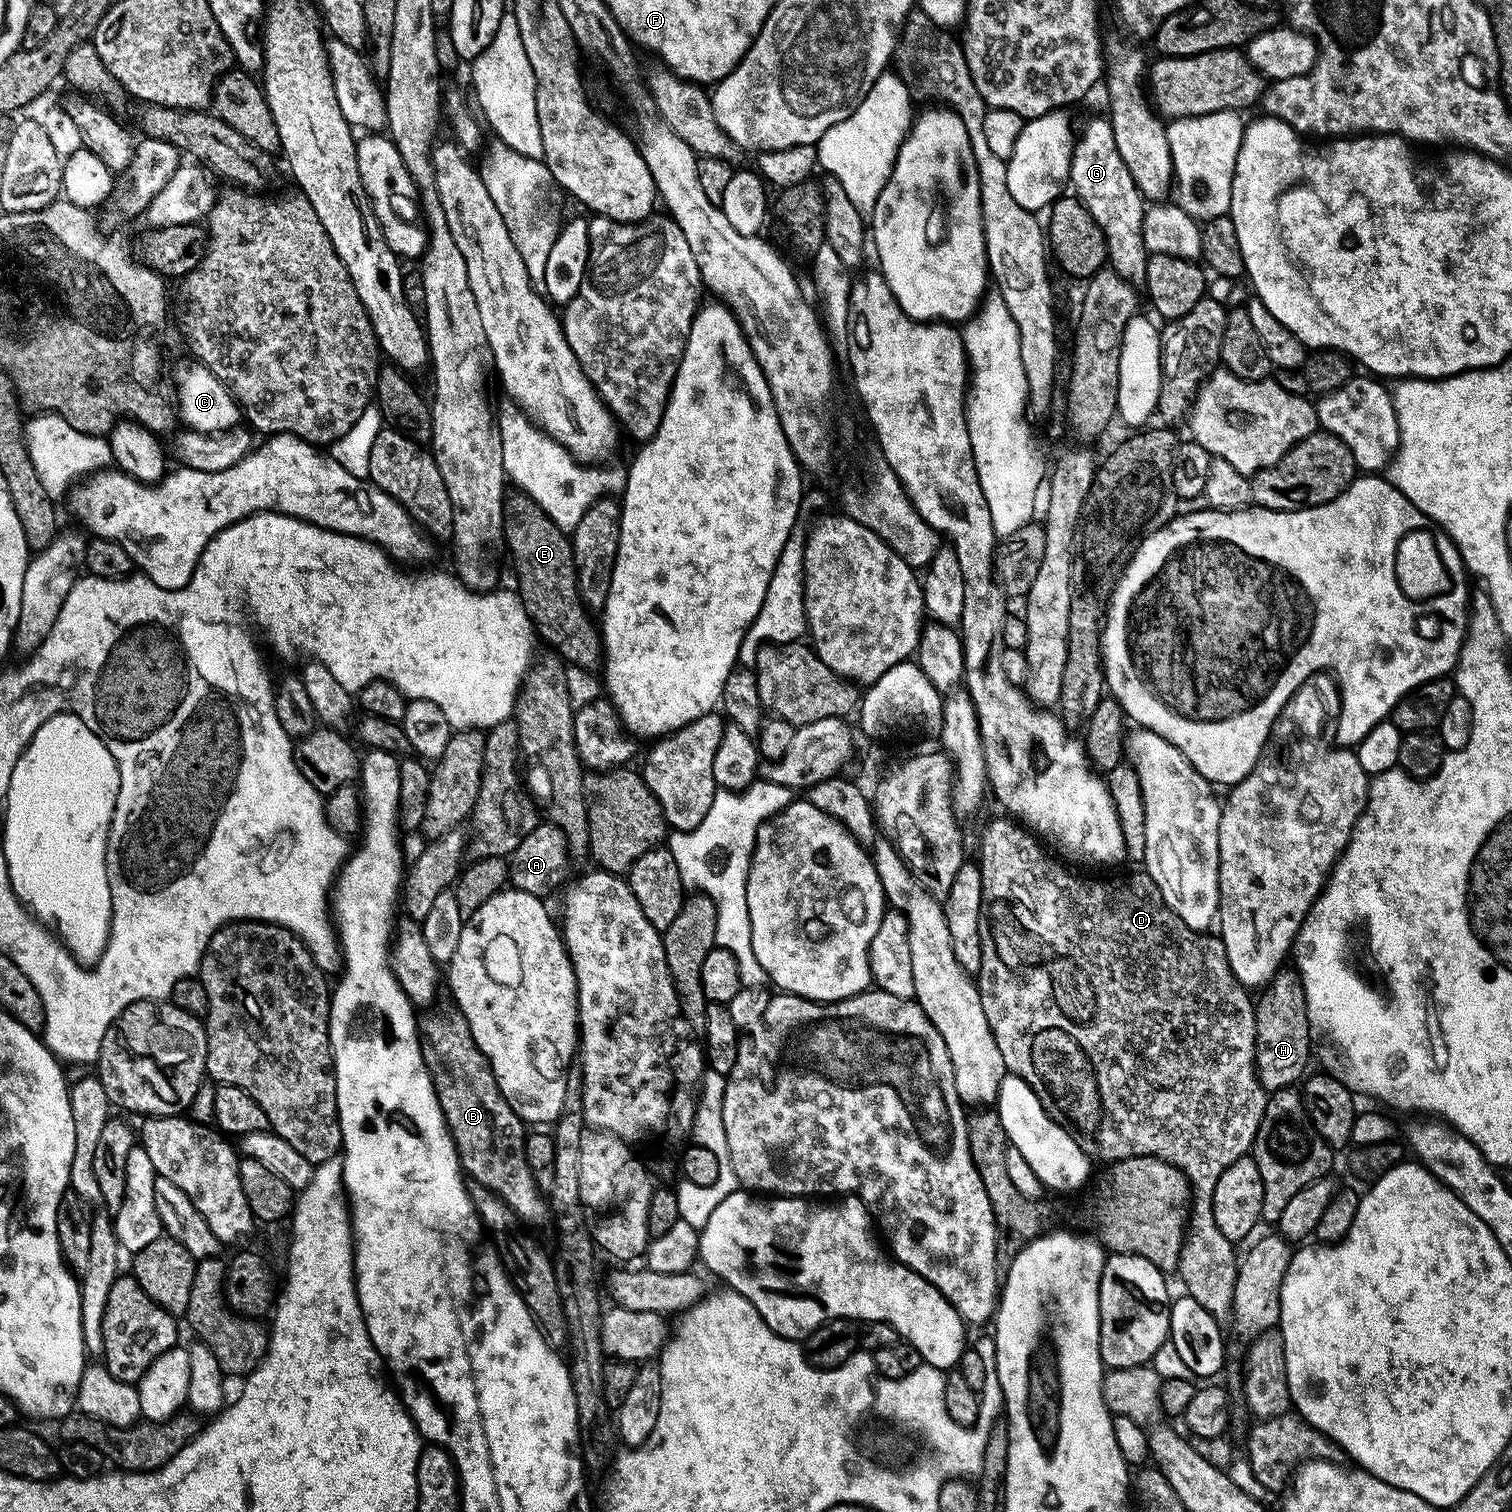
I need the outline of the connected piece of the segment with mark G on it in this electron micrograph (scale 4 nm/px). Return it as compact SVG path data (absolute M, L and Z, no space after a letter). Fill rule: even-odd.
M1103 119L1085 122L1084 133L1081 136L1079 133L1072 146L1068 180L1076 199L1084 203L1086 210L1090 210L1094 222L1098 222L1102 230L1108 247L1107 263L1126 282L1140 286L1146 278L1146 266L1150 255L1148 249L1144 247L1142 234L1146 201L1136 189L1134 178L1130 178L1130 170L1126 170L1122 154L1118 154L1111 119Z

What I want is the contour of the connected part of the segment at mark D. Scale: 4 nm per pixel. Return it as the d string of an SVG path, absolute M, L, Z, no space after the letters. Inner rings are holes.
M996 820L988 829L984 832L984 837L980 840L980 860L978 859L978 867L981 874L981 902L983 904L982 920L986 925L986 939L981 946L981 968L978 975L975 977L976 987L980 990L980 1001L982 1002L982 1014L986 1014L986 1022L990 1024L990 1030L994 1034L994 1042L998 1044L998 1054L1002 1054L1002 1062L1005 1069L1013 1076L1021 1076L1021 1078L1029 1084L1034 1090L1034 1094L1042 1102L1044 1111L1047 1112L1048 1117L1053 1120L1054 1123L1060 1124L1070 1132L1070 1124L1066 1120L1066 1116L1062 1118L1062 1114L1058 1114L1056 1110L1060 1110L1058 1106L1052 1106L1052 1102L1046 1098L1050 1094L1046 1094L1046 1088L1038 1088L1038 1084L1042 1084L1042 1080L1046 1078L1036 1062L1034 1062L1034 1054L1030 1054L1030 1050L1034 1048L1044 1048L1044 1042L1042 1046L1038 1046L1036 1038L1042 1034L1042 1032L1048 1032L1048 1030L1056 1030L1064 1036L1068 1036L1070 1040L1074 1042L1080 1042L1082 1044L1082 1032L1080 1034L1074 1034L1074 1026L1076 1026L1076 1006L1078 1004L1072 1004L1072 1014L1066 1012L1062 1008L1062 1004L1058 1002L1058 996L1056 996L1056 976L1054 976L1054 970L1052 968L1054 964L1068 964L1068 972L1076 972L1080 974L1084 980L1086 980L1086 986L1088 986L1088 992L1086 998L1088 998L1088 1010L1084 1016L1092 1016L1092 1012L1098 1010L1098 1006L1106 1006L1106 1010L1102 1008L1102 1012L1106 1012L1108 1016L1108 998L1112 998L1110 1002L1110 1008L1120 1016L1124 1018L1124 1026L1128 1028L1128 1032L1120 1032L1120 1028L1116 1030L1114 1028L1114 1036L1120 1038L1122 1034L1122 1044L1120 1044L1120 1054L1118 1058L1112 1058L1114 1060L1114 1070L1108 1072L1110 1076L1110 1090L1112 1090L1112 1096L1114 1096L1114 1106L1116 1106L1116 1118L1114 1118L1114 1126L1112 1126L1112 1134L1110 1134L1110 1124L1106 1120L1106 1126L1104 1126L1104 1132L1100 1134L1100 1142L1102 1142L1102 1154L1106 1154L1106 1162L1115 1162L1118 1160L1124 1160L1128 1156L1157 1156L1162 1158L1166 1162L1170 1162L1170 1166L1174 1166L1178 1170L1182 1170L1182 1174L1186 1174L1188 1179L1188 1186L1192 1189L1192 1199L1190 1201L1190 1211L1188 1214L1188 1226L1184 1234L1184 1245L1180 1251L1180 1267L1178 1269L1178 1277L1184 1283L1183 1291L1187 1295L1194 1298L1194 1302L1203 1304L1205 1306L1213 1306L1212 1304L1224 1304L1224 1306L1231 1305L1234 1298L1234 1282L1236 1281L1236 1266L1238 1263L1238 1252L1235 1252L1233 1241L1226 1238L1226 1234L1222 1234L1222 1230L1218 1230L1218 1222L1214 1222L1214 1186L1218 1186L1218 1178L1222 1178L1222 1170L1226 1170L1226 1166L1230 1166L1240 1156L1249 1155L1251 1146L1256 1140L1258 1134L1258 1126L1262 1122L1264 1117L1264 1111L1268 1105L1269 1093L1264 1087L1260 1085L1260 1079L1256 1076L1256 1005L1253 997L1249 994L1249 991L1243 984L1238 982L1238 978L1230 970L1228 965L1228 959L1226 958L1226 950L1224 944L1220 940L1219 935L1212 934L1212 936L1206 936L1203 931L1197 931L1195 928L1188 928L1186 922L1182 922L1182 918L1178 918L1178 914L1174 914L1174 910L1170 910L1166 906L1166 902L1162 898L1162 890L1158 890L1158 886L1148 877L1147 871L1139 870L1133 876L1128 876L1125 880L1083 880L1080 876L1075 876L1068 868L1063 868L1062 865L1056 864L1050 860L1047 860L1048 856L1044 853L1045 845L1041 843L1039 839L1027 827L1021 826L1019 823L1008 820ZM996 904L1004 904L1008 914L1012 916L1012 920L1026 932L1030 934L1032 938L1026 938L1024 942L1032 944L1032 946L1024 946L1026 954L1022 958L1018 958L1016 962L1012 962L1012 954L1016 954L1022 944L1022 940L1018 944L1008 944L1010 940L998 940L1000 944L996 944L996 926L994 926L994 912L992 908ZM1006 944L1008 944L1008 960L1004 956L1004 952L1000 954L998 946L1002 950L1006 950Z

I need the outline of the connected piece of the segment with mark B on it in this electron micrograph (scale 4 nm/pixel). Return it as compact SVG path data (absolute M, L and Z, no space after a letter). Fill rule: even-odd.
M451 999L442 1000L439 1001L440 1008L433 1007L428 1010L433 1010L433 1012L419 1017L420 1049L422 1058L426 1062L426 1070L430 1074L430 1082L434 1086L434 1094L438 1098L438 1106L442 1106L442 1114L448 1124L448 1133L452 1135L456 1151L460 1153L461 1169L471 1179L473 1176L477 1185L487 1188L489 1192L500 1197L506 1207L512 1209L521 1221L528 1220L532 1216L532 1211L539 1206L542 1193L537 1188L534 1178L530 1174L530 1166L526 1162L525 1121L520 1119L520 1115L513 1110L510 1102L506 1102L506 1098L494 1078L490 1062L482 1054L482 1050L478 1050L478 1046L474 1042L474 1034L470 1034L470 1026L466 1022L462 1010L457 1008Z

